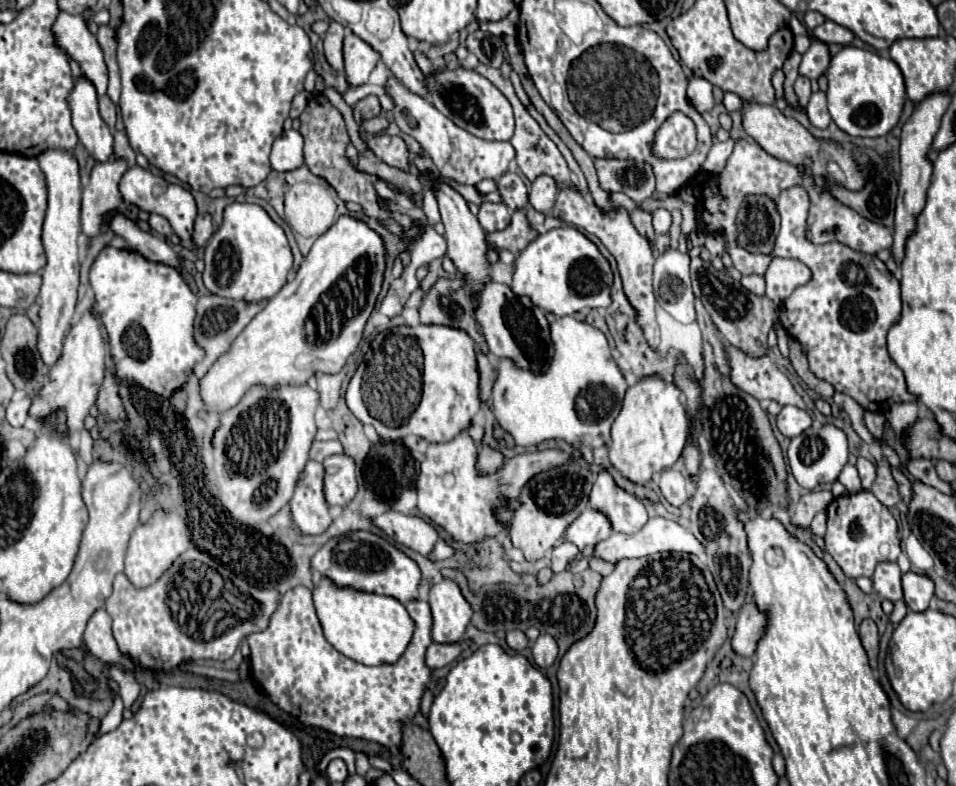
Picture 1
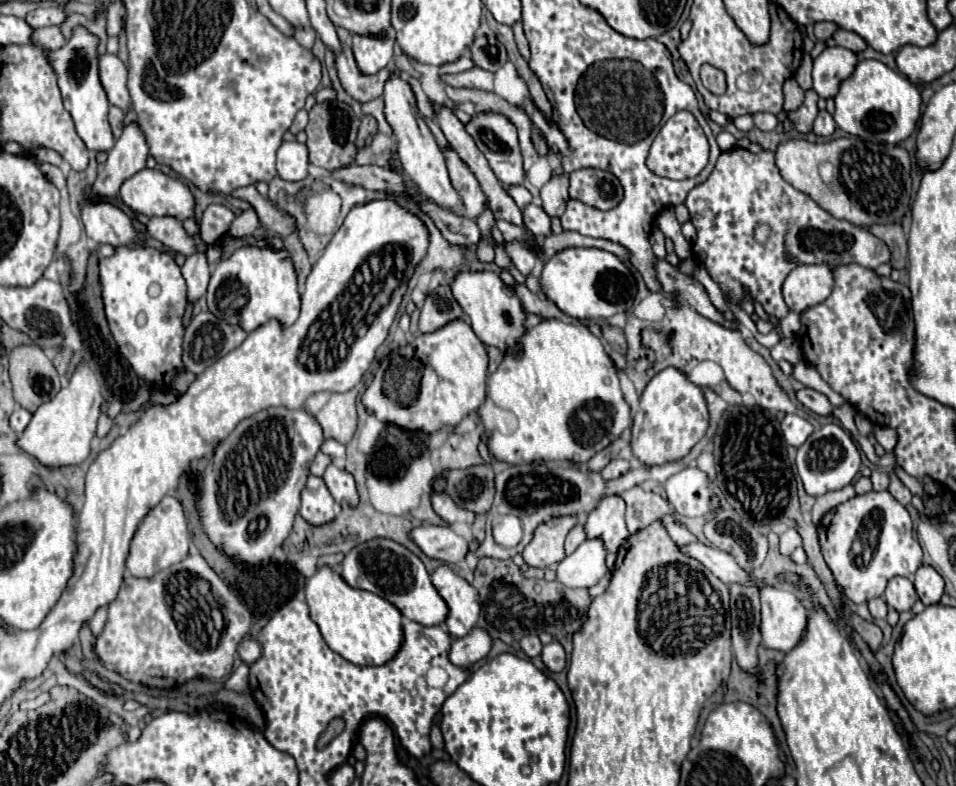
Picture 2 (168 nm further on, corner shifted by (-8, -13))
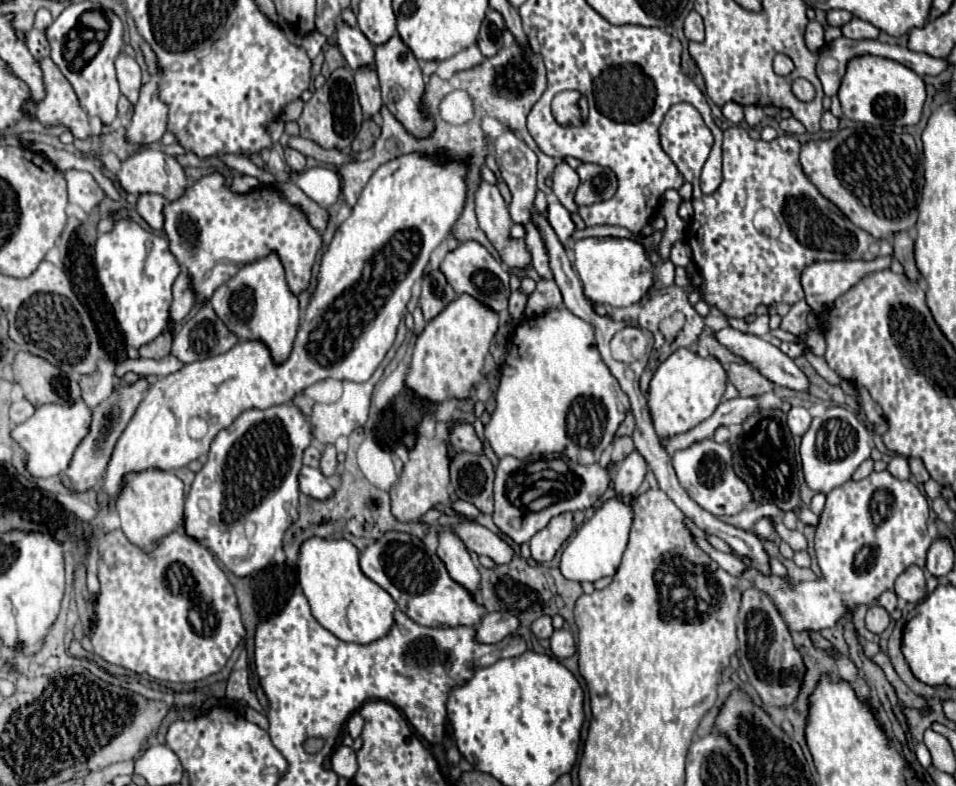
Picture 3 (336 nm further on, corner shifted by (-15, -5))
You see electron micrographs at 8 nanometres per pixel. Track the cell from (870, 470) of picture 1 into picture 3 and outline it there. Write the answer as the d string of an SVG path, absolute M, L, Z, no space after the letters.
M893 455L891 461L889 461L889 465L887 465L887 469L889 469L891 475L895 475L897 479L911 479L911 477L913 477L913 475L911 475L911 469L909 469L909 461L907 461L907 457L903 457L903 455Z

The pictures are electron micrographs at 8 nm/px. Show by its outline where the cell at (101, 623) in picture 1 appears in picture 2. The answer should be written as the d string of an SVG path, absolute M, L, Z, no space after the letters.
M102 607L100 611L96 611L96 615L94 615L94 617L92 617L92 621L90 621L90 629L92 629L94 637L98 637L98 635L102 633L104 625L106 625L106 609Z

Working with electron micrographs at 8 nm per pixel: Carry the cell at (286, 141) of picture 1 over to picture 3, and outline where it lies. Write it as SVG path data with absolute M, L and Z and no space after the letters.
M285 149L285 163L289 165L289 169L293 169L293 171L303 171L305 169L305 157L299 153L299 151L295 151L295 149Z

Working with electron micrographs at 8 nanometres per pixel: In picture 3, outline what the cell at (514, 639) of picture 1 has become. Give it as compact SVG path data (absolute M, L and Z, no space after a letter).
M543 615L543 617L535 619L535 621L533 621L533 625L531 625L531 631L533 631L533 633L535 633L535 637L539 637L539 639L549 639L549 637L551 637L551 633L553 633L551 617L549 617L549 615Z

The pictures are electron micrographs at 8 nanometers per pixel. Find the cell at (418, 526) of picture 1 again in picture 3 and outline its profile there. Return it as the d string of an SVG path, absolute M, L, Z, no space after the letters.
M475 521L455 525L451 529L461 537L465 547L469 551L475 551L477 555L487 555L495 563L509 563L513 559L513 547L507 541L503 541L499 535L495 535L493 531Z

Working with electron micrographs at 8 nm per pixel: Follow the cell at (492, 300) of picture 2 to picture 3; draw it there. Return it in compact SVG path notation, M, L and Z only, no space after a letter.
M465 241L457 249L449 251L441 261L441 271L447 277L447 283L457 293L469 293L475 299L487 303L493 311L505 311L509 299L509 273L507 269L491 257L491 253L477 241Z

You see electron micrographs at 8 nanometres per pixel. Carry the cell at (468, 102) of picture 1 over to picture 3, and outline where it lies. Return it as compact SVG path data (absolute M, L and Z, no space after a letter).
M503 133L495 139L495 159L497 159L497 165L499 165L499 171L501 171L501 177L503 181L507 183L509 191L511 191L511 203L509 203L509 213L511 213L511 219L515 223L531 223L533 215L535 215L535 193L537 193L537 155L513 133Z

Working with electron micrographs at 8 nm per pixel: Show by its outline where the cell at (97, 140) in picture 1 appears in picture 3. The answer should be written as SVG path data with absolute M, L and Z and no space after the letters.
M81 1L69 5L51 23L47 39L51 43L51 59L73 85L81 107L109 125L117 117L117 101L121 97L115 77L115 59L123 51L123 21L95 1Z

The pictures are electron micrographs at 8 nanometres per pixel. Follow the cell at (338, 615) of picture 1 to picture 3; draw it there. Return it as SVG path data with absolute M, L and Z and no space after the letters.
M309 537L307 541L303 541L299 547L299 585L303 587L303 593L311 605L313 617L343 641L371 643L383 637L393 625L393 611L397 607L395 601L391 599L391 595L387 595L387 591L383 591L377 583L363 575L359 567L359 551L347 539L329 541L323 537Z

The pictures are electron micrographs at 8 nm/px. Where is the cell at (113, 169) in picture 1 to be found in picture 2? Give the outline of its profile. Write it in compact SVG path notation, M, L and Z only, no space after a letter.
M126 125L92 185L92 197L114 199L120 185L146 167L146 157L148 145L144 143L144 135L140 135L138 125Z

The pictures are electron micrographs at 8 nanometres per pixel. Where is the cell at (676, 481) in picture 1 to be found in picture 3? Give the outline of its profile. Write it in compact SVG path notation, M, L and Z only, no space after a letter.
M713 439L695 441L693 445L673 453L673 467L679 483L683 483L683 489L691 495L691 499L713 515L737 515L753 503L749 485L737 477L733 469L733 449L729 443L717 443Z

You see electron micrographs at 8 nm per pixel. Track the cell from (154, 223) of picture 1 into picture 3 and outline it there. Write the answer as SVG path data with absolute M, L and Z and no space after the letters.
M145 193L145 195L139 195L135 209L147 221L151 229L161 231L163 229L163 205L165 205L165 199L161 195Z

